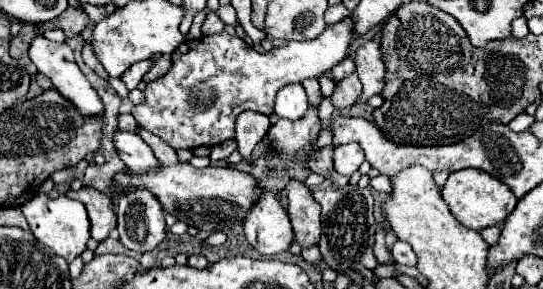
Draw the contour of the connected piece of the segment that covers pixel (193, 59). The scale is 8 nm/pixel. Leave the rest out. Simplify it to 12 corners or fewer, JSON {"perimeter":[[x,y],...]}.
{"perimeter":[[353,21],[259,53],[181,43],[135,121],[173,149],[235,137],[243,111],[349,55]]}

